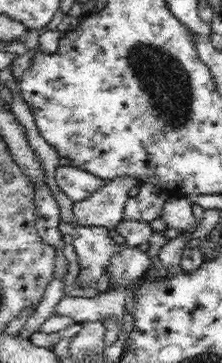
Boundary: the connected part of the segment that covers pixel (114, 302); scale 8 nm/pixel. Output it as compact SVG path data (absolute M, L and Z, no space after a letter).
M110 291L93 298L74 297L65 294L52 308L49 318L66 318L74 323L96 322L98 318L111 314L122 316L124 312L124 291Z

